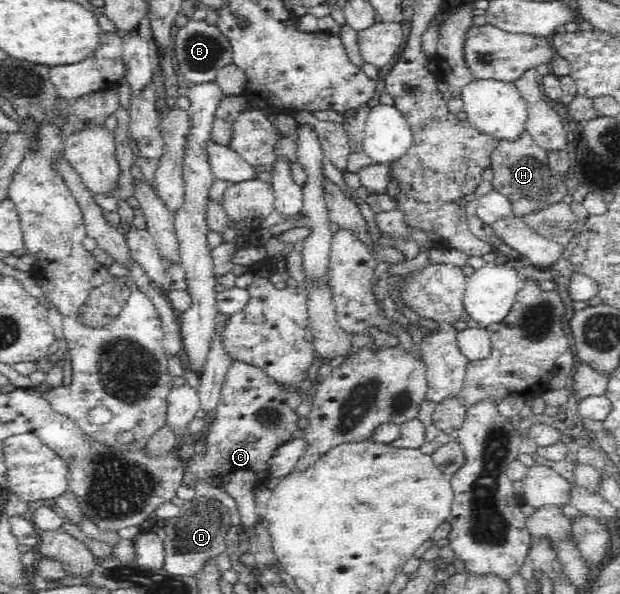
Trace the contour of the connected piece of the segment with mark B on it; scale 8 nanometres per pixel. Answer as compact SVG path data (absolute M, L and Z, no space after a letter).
M187 17L186 23L180 25L175 37L176 46L172 50L178 60L180 77L185 84L216 83L218 72L233 60L230 41L206 20L197 21Z

